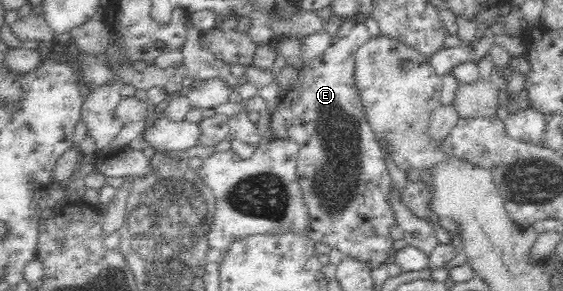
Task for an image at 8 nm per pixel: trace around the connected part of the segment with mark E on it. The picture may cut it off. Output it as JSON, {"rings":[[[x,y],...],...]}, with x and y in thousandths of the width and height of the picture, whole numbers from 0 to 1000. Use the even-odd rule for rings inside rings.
{"rings":[[[639,58],[600,69],[604,100],[588,127],[583,168],[547,206],[533,237],[519,306],[499,333],[497,354],[481,381],[476,457],[487,478],[519,474],[533,515],[526,608],[535,674],[547,732],[547,787],[540,804],[560,838],[572,835],[600,859],[611,880],[636,890],[659,924],[694,897],[700,821],[691,808],[703,770],[696,715],[687,687],[694,639],[679,505],[668,454],[650,399],[645,340],[632,296],[632,175],[657,131],[657,113]]]}

